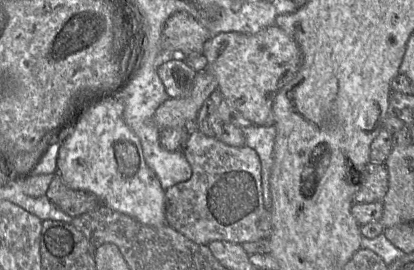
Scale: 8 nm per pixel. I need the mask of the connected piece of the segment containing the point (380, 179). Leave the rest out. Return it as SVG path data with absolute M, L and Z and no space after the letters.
M370 161L360 172L354 203L382 202L388 190L388 171L384 163Z

